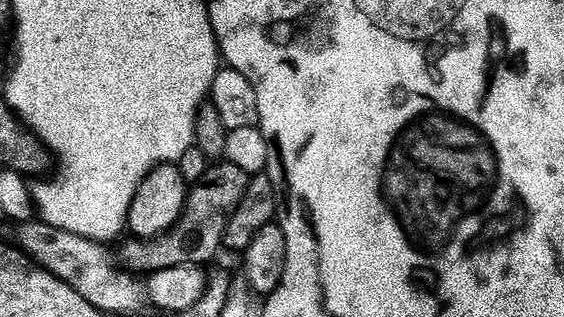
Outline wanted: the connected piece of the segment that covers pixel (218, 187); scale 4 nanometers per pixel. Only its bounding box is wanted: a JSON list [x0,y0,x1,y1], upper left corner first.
[118,160,249,276]

